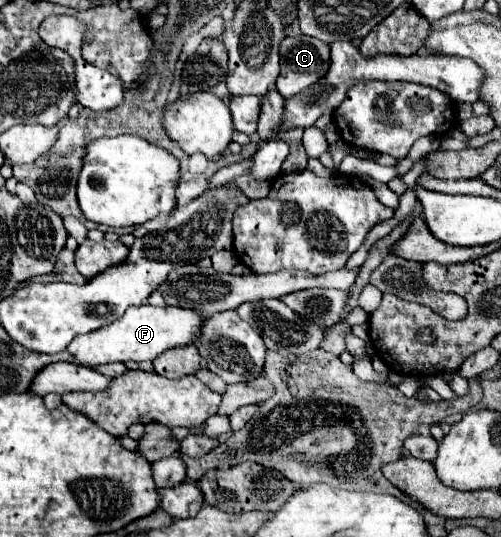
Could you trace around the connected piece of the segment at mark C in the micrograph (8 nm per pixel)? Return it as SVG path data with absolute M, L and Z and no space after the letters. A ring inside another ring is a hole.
M287 37L281 43L281 75L277 91L289 99L315 85L331 65L331 47L315 37Z

